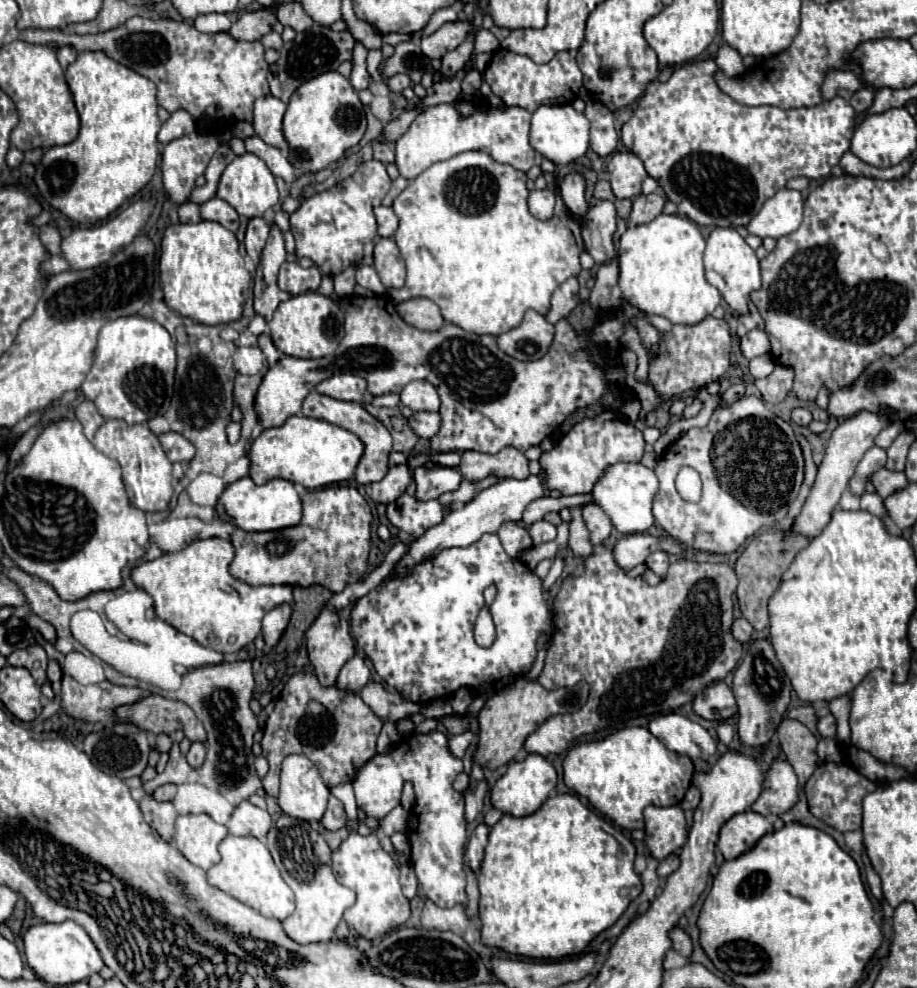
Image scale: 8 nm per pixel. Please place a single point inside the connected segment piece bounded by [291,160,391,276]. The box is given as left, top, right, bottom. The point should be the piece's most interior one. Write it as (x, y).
(331, 228)

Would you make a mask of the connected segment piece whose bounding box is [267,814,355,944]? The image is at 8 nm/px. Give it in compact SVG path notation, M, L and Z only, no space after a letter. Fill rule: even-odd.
M283 814L267 834L267 848L283 880L295 894L297 908L283 920L285 934L297 944L333 940L343 912L355 904L355 892L335 880L331 872L331 848L327 846L325 838L309 822Z

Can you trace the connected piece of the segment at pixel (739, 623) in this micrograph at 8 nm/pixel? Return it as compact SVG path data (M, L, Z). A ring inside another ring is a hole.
M737 618L733 622L733 636L741 642L741 644L749 644L753 640L753 626L745 620L745 618Z

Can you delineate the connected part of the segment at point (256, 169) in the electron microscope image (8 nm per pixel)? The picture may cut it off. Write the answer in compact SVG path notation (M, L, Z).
M243 154L237 156L223 172L217 188L217 198L225 200L229 206L233 206L241 216L253 218L253 216L263 216L269 212L277 202L279 202L279 192L275 186L275 176L269 172L267 164L257 158L255 154Z

